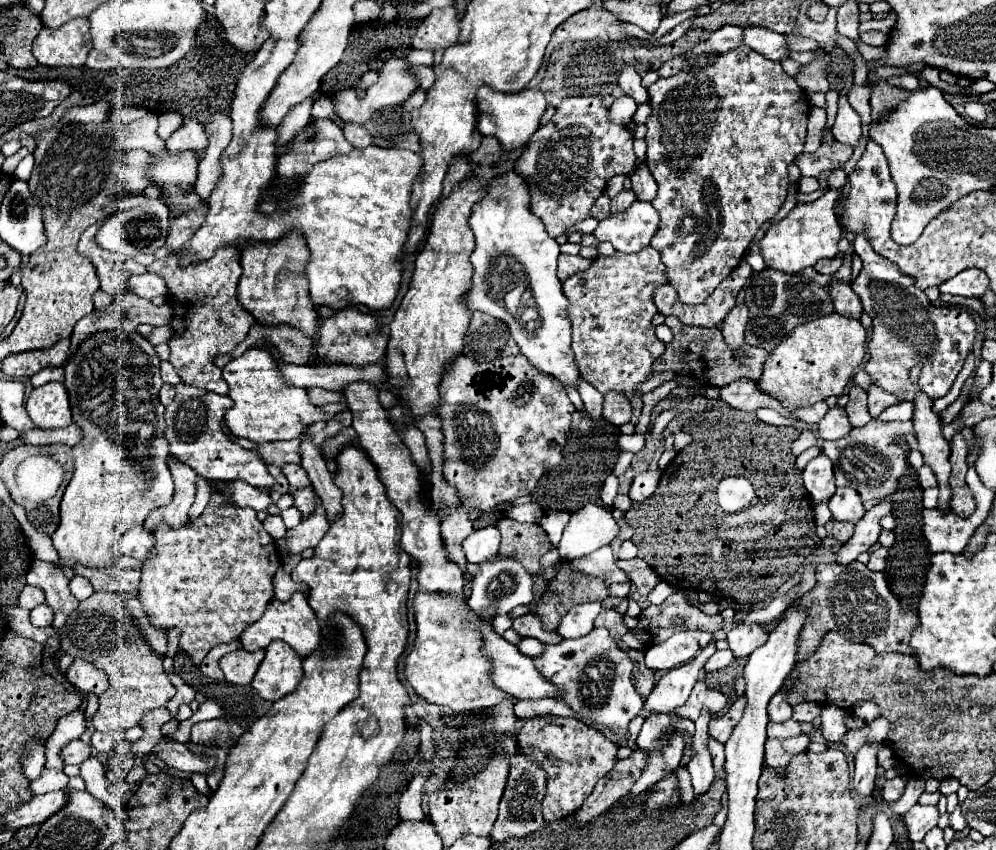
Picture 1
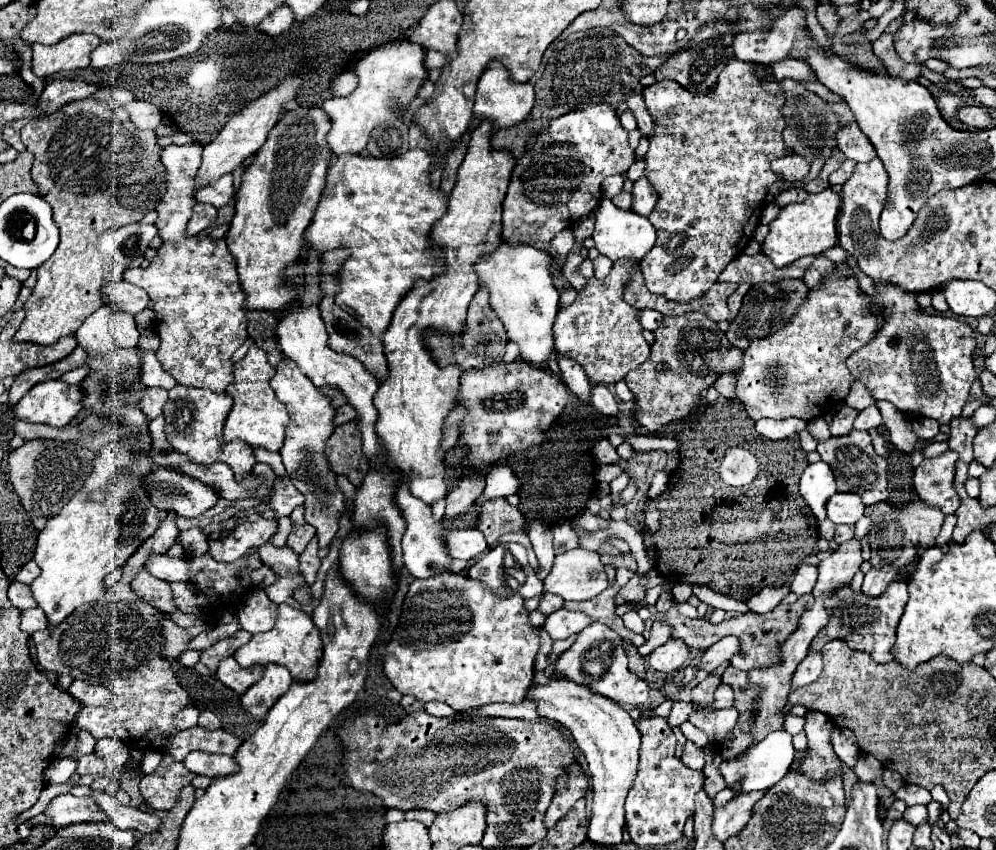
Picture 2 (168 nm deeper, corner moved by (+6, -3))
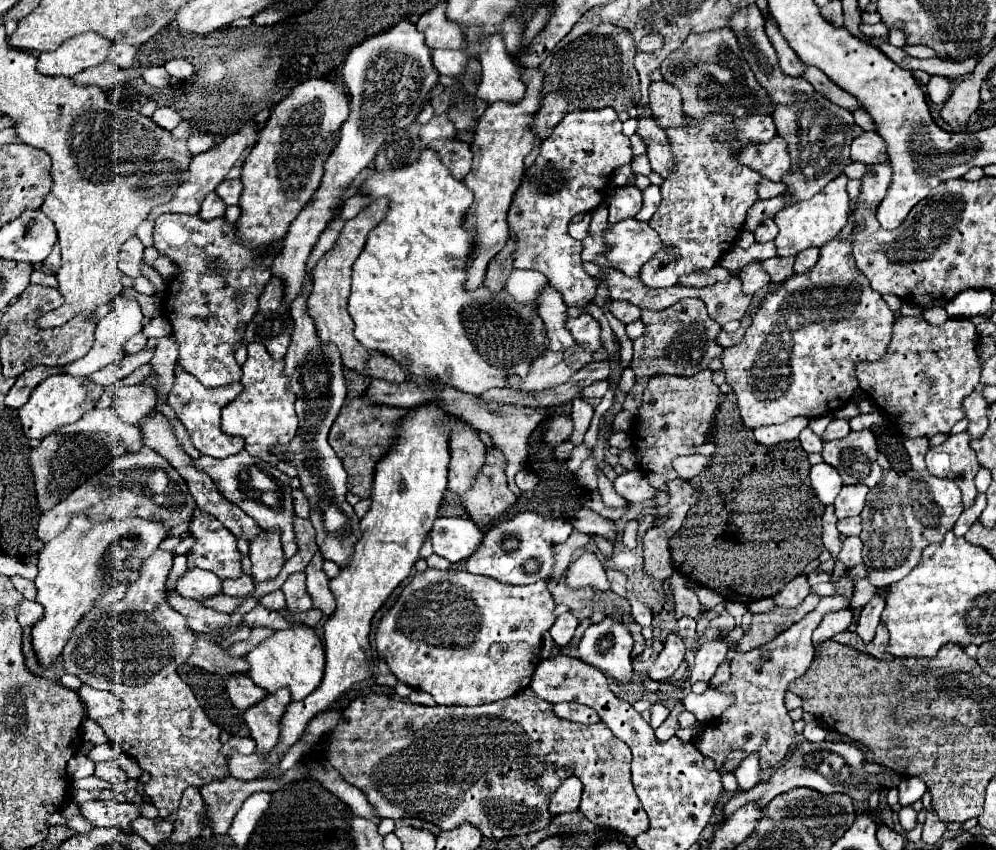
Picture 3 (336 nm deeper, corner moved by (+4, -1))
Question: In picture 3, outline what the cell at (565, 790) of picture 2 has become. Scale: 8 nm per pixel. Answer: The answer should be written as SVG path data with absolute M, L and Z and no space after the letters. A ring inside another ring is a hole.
M576 776L566 778L550 798L550 814L578 810L580 796L582 796L582 782Z

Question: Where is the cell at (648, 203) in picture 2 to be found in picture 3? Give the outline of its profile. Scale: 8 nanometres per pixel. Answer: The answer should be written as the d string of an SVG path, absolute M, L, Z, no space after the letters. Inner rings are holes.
M648 186L644 192L644 204L642 204L642 210L636 214L636 218L640 220L640 222L650 222L650 218L654 216L654 212L656 212L656 208L658 208L658 204L660 204L660 188L658 186Z

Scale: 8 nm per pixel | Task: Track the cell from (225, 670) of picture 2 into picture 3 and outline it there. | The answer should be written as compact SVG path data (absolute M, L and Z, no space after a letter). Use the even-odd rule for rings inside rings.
M234 676L234 678L230 678L228 684L226 684L226 690L228 690L228 696L230 696L232 704L234 704L240 712L252 708L254 704L262 702L262 700L268 696L268 694L264 692L264 688L256 686L256 684L254 684L250 678L246 678L246 676Z

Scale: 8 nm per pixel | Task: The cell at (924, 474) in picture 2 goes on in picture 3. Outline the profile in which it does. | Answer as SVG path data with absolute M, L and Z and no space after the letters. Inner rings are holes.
M950 434L944 444L934 446L926 454L928 472L940 478L950 478L962 490L964 508L970 508L978 496L974 476L980 470L974 450L970 448L970 434Z

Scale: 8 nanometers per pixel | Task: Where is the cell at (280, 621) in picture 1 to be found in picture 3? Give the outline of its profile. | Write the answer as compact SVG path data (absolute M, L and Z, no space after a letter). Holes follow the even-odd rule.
M296 624L290 630L278 630L274 636L256 646L246 654L250 662L250 678L256 686L262 686L268 694L280 688L288 688L292 700L302 700L306 694L316 690L324 676L324 646L320 638L304 624Z

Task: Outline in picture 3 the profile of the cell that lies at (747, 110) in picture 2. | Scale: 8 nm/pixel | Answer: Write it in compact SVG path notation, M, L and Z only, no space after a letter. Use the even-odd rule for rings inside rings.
M652 82L650 84L650 108L652 114L656 116L656 122L662 130L666 130L672 152L676 156L676 170L670 174L670 178L664 180L662 184L662 202L654 214L654 218L648 222L652 226L652 230L656 230L656 234L662 240L662 248L658 250L658 254L642 266L640 272L640 280L648 286L648 288L666 288L666 286L674 286L678 284L678 278L690 272L698 272L698 270L710 270L712 266L716 266L716 262L722 258L722 254L726 254L734 244L736 244L736 236L742 232L742 224L746 218L748 208L758 200L756 194L756 184L762 178L758 172L738 164L738 160L734 158L734 154L730 154L728 148L724 148L714 134L718 134L720 130L736 130L736 138L740 142L768 142L770 138L776 136L776 126L774 120L768 116L748 116L748 118L740 118L734 120L730 116L724 114L710 114L706 118L694 120L690 126L684 126L684 112L682 112L682 98L680 92L668 84L668 82Z

